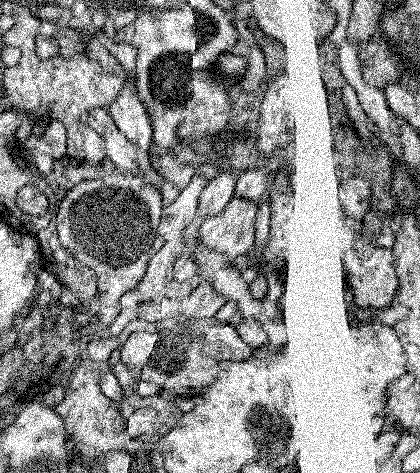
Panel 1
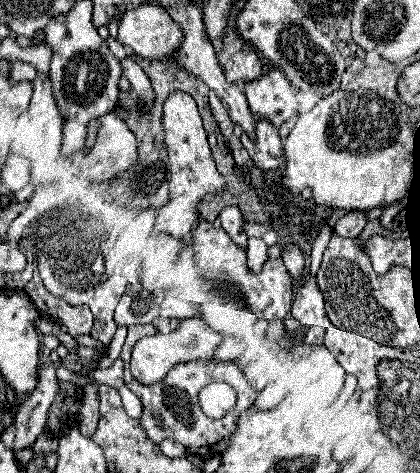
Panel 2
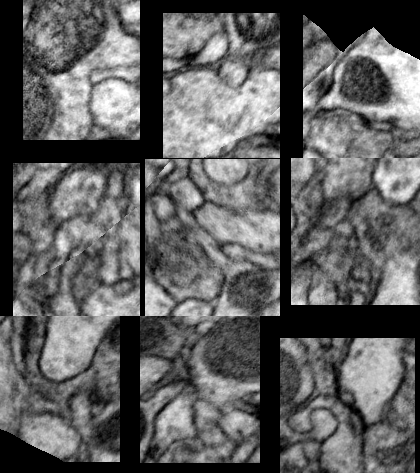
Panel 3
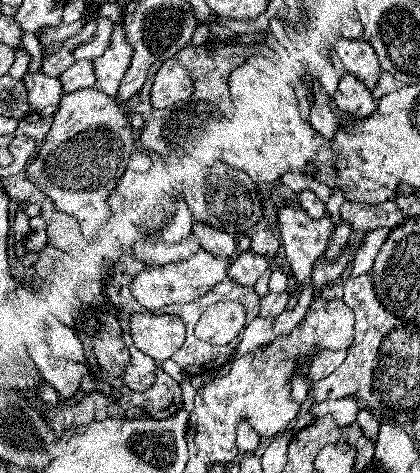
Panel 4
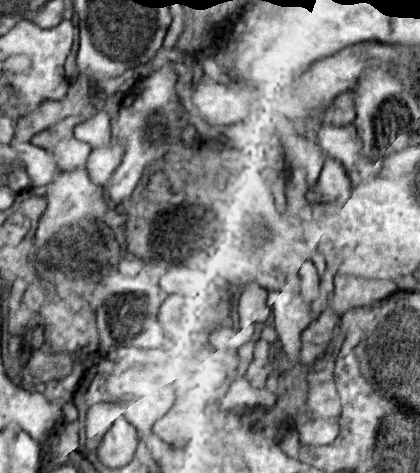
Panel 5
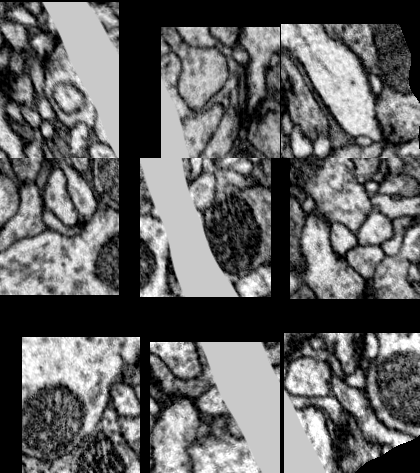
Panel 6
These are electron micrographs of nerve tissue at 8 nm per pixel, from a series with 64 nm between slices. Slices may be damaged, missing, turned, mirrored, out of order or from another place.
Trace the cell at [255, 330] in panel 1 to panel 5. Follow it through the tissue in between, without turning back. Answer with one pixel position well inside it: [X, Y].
[258, 375]

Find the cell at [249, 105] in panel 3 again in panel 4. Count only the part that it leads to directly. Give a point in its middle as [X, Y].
[259, 386]

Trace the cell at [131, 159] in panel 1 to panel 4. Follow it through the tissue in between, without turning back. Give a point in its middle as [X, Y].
[79, 77]

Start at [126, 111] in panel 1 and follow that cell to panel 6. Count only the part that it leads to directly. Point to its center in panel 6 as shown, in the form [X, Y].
[341, 241]

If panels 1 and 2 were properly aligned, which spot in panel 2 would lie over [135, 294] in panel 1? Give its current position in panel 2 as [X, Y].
[126, 299]

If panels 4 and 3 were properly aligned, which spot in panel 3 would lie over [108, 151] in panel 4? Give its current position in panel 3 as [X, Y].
[226, 345]

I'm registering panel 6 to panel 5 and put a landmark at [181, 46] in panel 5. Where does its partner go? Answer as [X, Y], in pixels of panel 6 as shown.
[355, 403]

